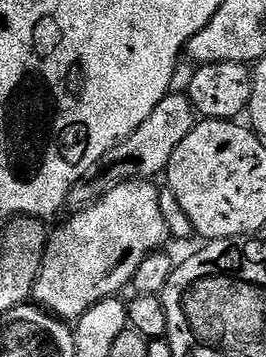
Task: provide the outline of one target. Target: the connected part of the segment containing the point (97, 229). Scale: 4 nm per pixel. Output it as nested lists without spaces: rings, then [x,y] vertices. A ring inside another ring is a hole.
[[[125,181],[109,186],[109,191],[97,203],[66,220],[56,232],[53,230],[44,248],[44,260],[32,287],[31,298],[56,318],[75,321],[98,305],[98,301],[119,296],[120,290],[131,284],[144,258],[161,250],[164,242],[170,239],[166,220],[162,218],[161,188],[154,184],[152,181]]]

